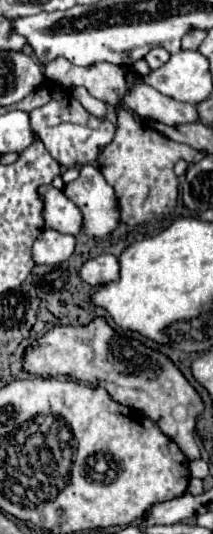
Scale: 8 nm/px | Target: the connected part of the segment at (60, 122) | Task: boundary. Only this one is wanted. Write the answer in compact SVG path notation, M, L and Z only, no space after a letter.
M63 96L59 100L49 100L45 106L33 110L31 114L31 126L49 150L49 154L65 168L71 166L83 166L89 162L95 162L99 152L113 140L115 126L103 118L91 116L75 98Z

